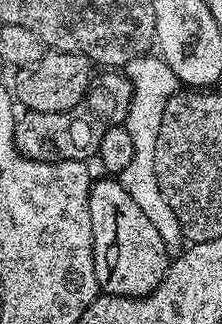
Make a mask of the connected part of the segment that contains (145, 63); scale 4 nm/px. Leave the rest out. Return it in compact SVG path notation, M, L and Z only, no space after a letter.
M147 53L140 59L134 59L126 64L124 74L132 85L132 105L128 109L128 117L125 127L128 133L132 133L132 162L128 169L124 169L120 176L120 182L124 189L128 189L128 197L140 205L141 211L148 216L164 237L166 250L171 253L178 253L183 250L184 240L180 221L176 221L176 213L172 213L172 205L164 201L164 193L160 193L160 185L156 181L156 169L154 168L154 150L156 149L156 133L160 133L160 117L164 113L164 105L173 95L178 94L180 84L176 73L157 54Z

